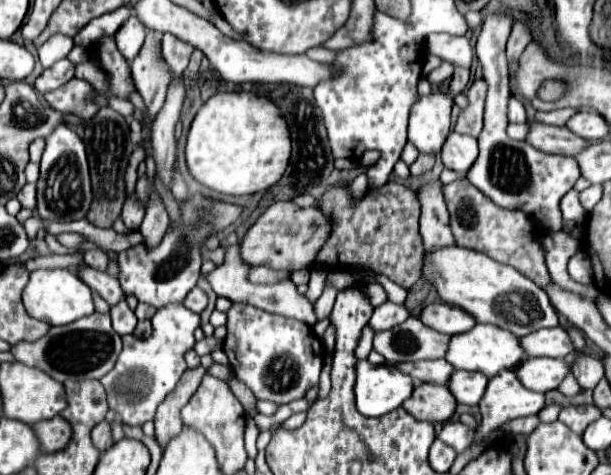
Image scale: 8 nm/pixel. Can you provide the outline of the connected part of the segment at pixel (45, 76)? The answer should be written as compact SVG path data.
M61 59L55 65L51 65L49 69L45 69L37 81L35 81L35 89L41 93L47 91L55 91L59 87L63 87L71 77L75 75L75 63L71 63L69 59Z

